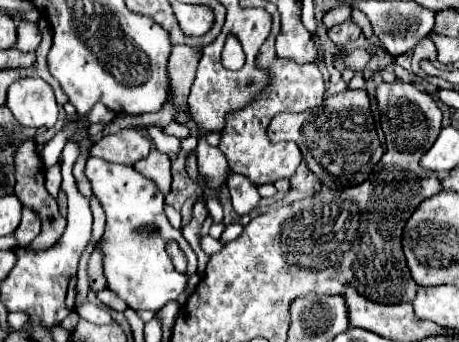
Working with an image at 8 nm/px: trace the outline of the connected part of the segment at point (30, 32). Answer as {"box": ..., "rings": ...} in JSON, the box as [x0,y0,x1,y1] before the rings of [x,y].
{"box":[16,22,42,52],"rings":[[[18,22],[18,42],[16,48],[22,52],[36,52],[42,36],[36,24],[32,22]]]}

